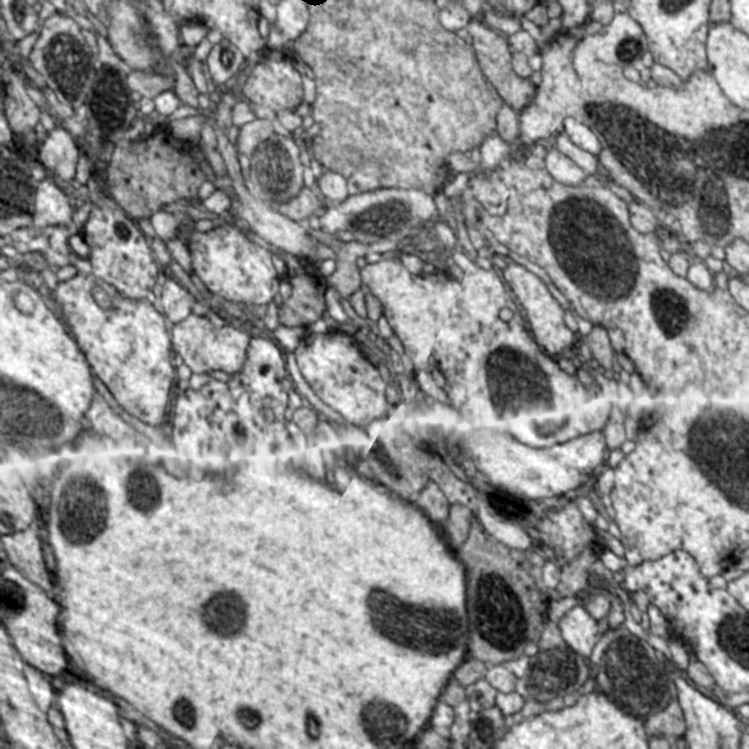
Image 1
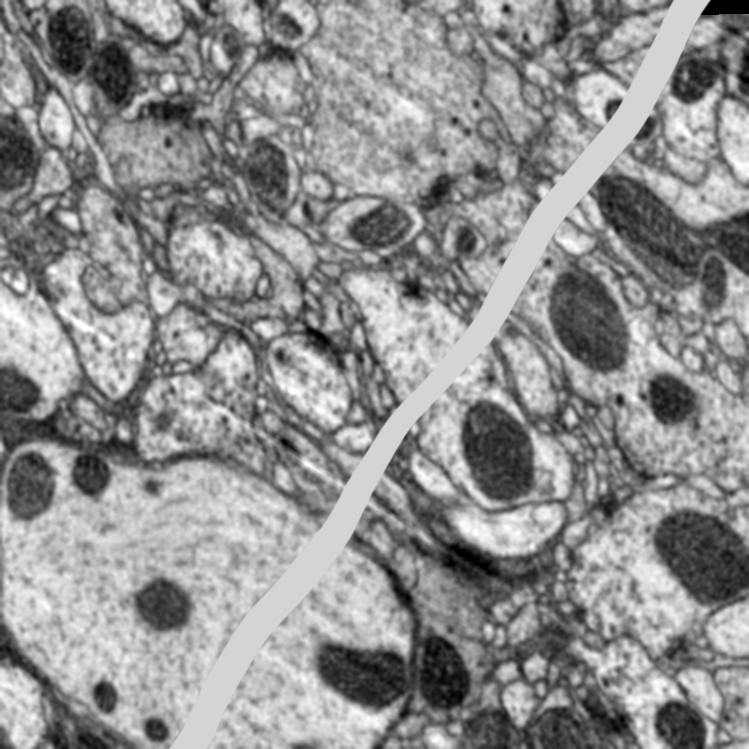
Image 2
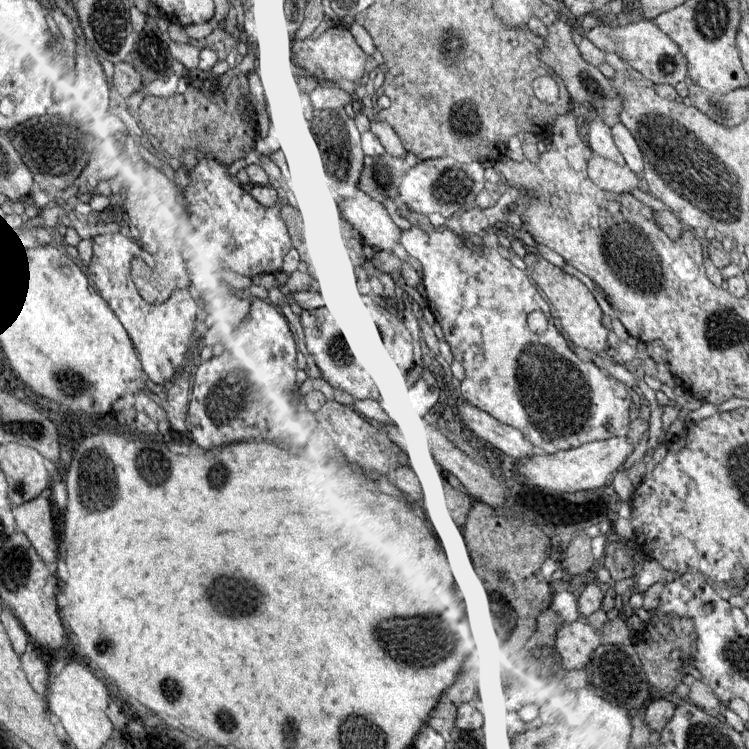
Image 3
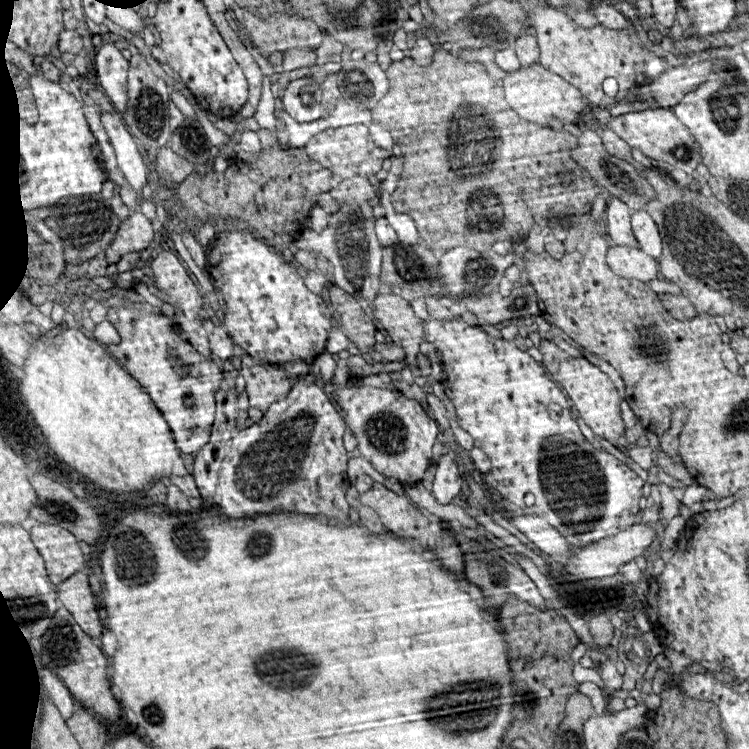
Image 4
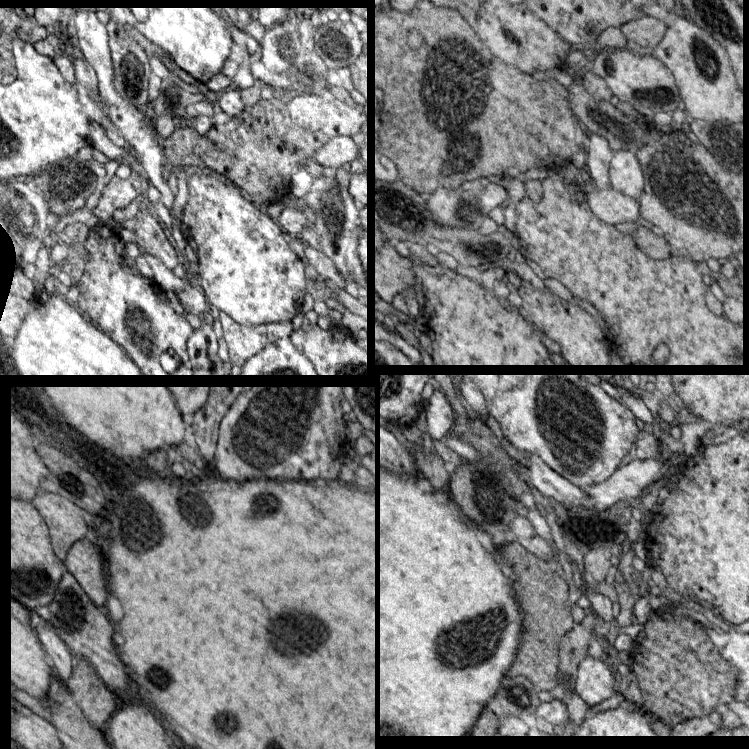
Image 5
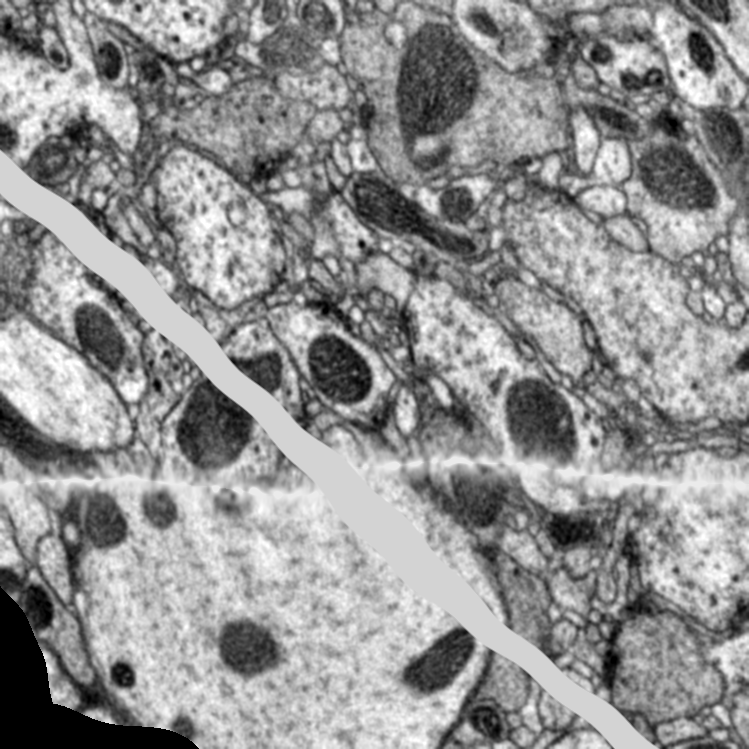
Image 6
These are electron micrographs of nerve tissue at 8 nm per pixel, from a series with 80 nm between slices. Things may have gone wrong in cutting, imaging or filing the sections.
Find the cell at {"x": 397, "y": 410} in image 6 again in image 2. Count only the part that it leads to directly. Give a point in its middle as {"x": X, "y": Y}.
{"x": 357, "y": 439}

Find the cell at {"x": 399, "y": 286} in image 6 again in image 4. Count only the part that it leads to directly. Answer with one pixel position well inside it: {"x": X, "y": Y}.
{"x": 395, "y": 314}

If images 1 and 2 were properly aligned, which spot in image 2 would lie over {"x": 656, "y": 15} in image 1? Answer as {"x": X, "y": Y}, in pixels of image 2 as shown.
{"x": 675, "y": 94}

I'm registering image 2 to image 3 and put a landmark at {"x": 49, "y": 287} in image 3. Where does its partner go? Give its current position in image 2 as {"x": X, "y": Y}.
{"x": 4, "y": 300}

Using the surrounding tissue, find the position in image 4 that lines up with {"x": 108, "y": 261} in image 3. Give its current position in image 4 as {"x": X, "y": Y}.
{"x": 132, "y": 336}

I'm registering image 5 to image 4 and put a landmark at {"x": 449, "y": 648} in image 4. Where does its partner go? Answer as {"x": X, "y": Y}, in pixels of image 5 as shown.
{"x": 440, "y": 586}

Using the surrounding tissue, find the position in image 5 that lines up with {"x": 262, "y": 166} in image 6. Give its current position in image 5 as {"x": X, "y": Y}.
{"x": 281, "y": 191}

